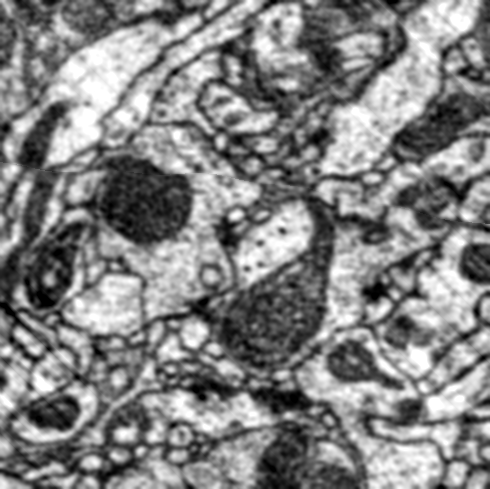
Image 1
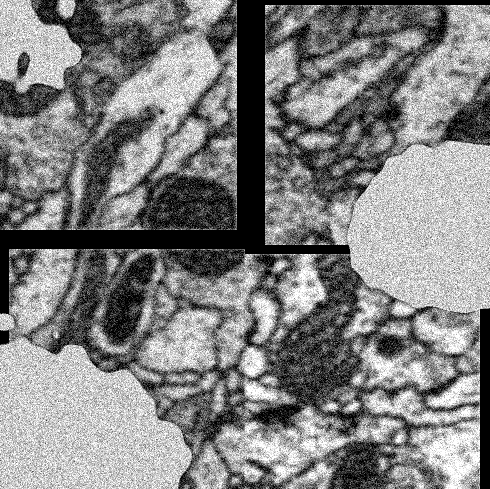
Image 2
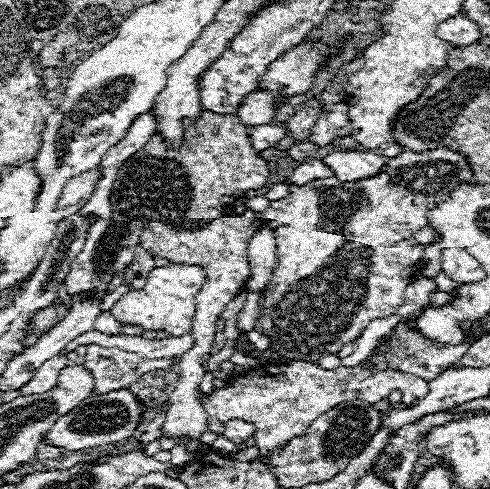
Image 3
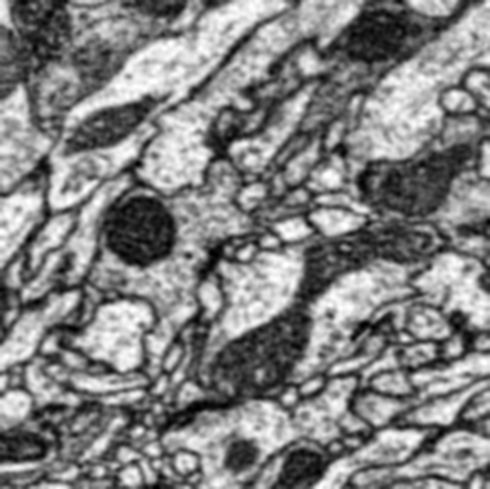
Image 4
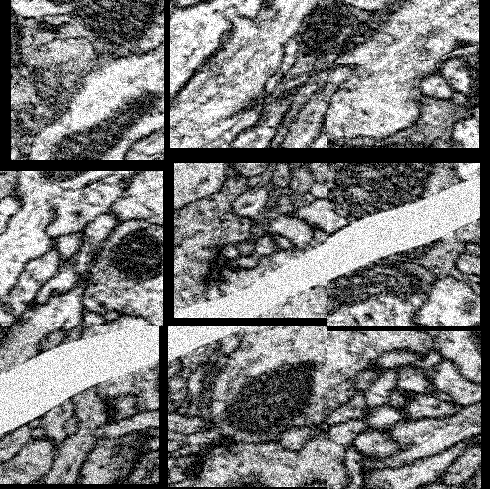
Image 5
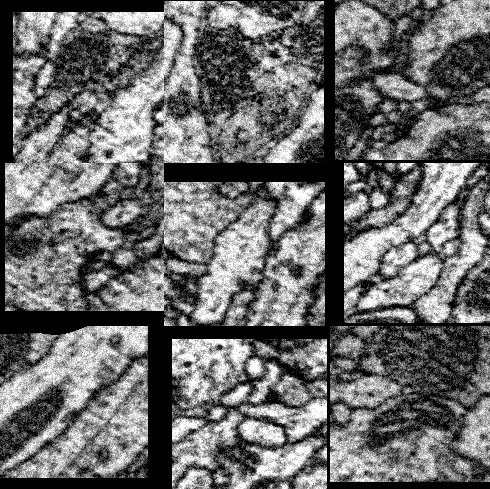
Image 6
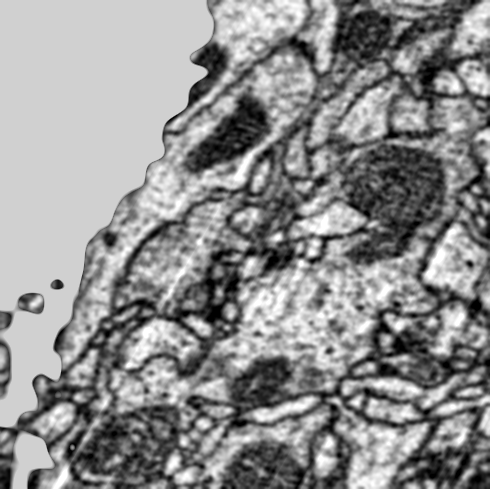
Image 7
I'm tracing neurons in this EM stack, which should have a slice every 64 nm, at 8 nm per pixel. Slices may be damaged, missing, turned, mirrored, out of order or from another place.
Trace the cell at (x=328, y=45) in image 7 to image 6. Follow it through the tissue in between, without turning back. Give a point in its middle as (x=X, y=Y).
(x=37, y=17)

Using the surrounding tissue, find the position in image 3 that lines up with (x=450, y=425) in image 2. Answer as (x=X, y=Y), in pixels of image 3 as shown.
(x=461, y=416)

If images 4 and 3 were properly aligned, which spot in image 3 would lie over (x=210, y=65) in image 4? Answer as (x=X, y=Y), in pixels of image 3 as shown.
(x=205, y=19)

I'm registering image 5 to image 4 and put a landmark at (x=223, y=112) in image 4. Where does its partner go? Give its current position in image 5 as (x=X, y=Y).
(x=188, y=124)

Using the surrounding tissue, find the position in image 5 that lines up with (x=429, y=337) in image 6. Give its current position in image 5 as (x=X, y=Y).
(x=370, y=169)

